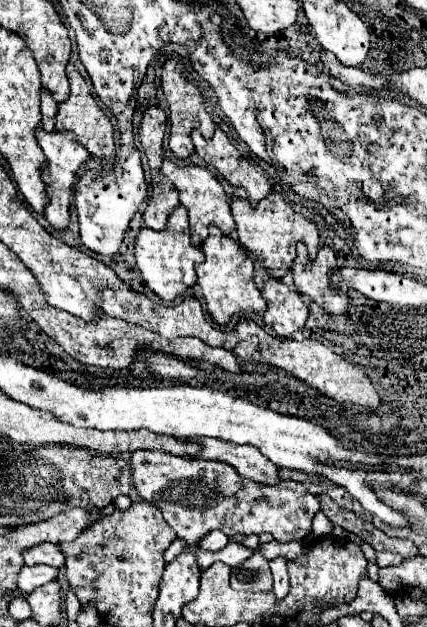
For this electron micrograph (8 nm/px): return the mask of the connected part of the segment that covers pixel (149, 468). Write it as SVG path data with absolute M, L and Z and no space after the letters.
M138 450L130 458L132 480L142 500L152 502L164 514L164 520L174 528L178 538L184 538L190 548L198 546L198 540L210 530L222 530L224 534L262 534L270 532L278 542L302 540L310 534L312 518L320 512L320 500L306 490L304 484L294 480L284 480L276 486L266 486L254 480L242 478L234 466L218 460L196 460L196 458L182 458L168 452L152 452L152 450Z

